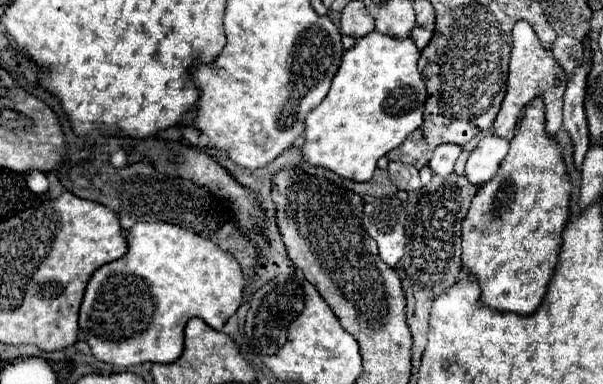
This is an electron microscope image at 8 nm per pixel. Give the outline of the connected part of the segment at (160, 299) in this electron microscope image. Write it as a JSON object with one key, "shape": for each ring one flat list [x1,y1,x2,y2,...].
{"shape":[[141,222,127,230,125,236,129,244,127,254,99,268,87,284,79,312,81,336,91,346,93,356,107,364,133,366,143,362,175,362,183,354,183,330,193,316,205,320,211,328,221,330,223,324,237,312,245,286,243,270,233,254,175,224]]}

